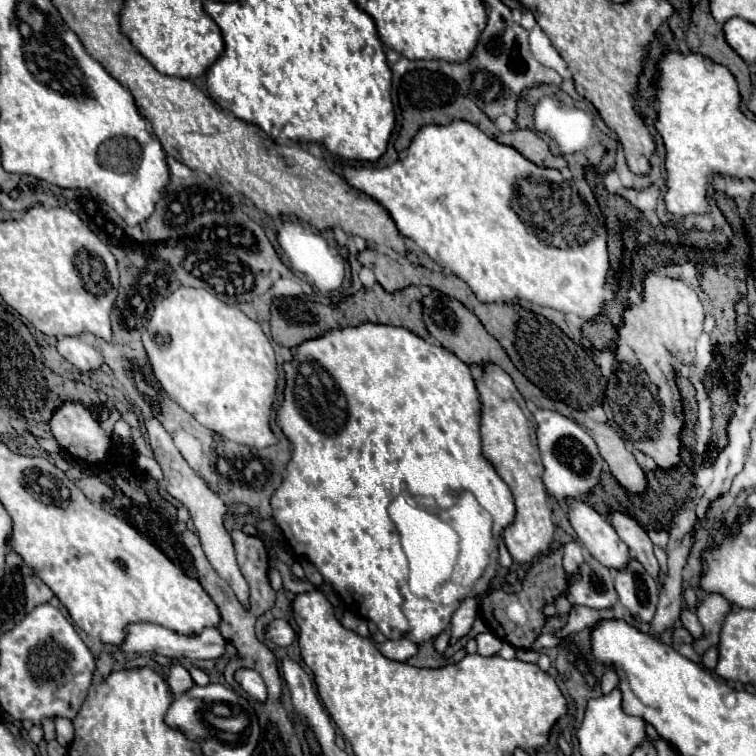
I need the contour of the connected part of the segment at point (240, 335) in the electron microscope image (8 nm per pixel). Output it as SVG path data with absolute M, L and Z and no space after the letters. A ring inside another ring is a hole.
M178 287L154 307L142 343L154 377L172 401L210 431L262 449L276 443L268 427L278 379L274 349L260 325L228 302L206 289Z

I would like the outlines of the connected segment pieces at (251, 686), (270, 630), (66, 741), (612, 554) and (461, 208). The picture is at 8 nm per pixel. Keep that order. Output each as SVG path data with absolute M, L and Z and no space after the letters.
M239 669L235 673L235 679L246 693L250 693L254 699L264 701L266 699L266 685L262 681L262 677L252 669Z
M274 619L272 623L268 623L264 635L266 635L268 641L272 641L272 643L278 645L278 647L290 645L290 643L294 641L294 637L296 637L294 629L292 629L284 619Z
M56 719L56 741L62 747L68 747L72 743L74 737L74 729L72 729L72 721L70 719Z
M568 497L566 507L572 529L594 559L608 569L622 569L628 565L628 547L594 507L574 497Z
M452 121L448 125L424 125L416 131L412 143L408 145L408 149L400 155L400 159L392 165L386 167L352 167L352 165L336 165L342 173L342 179L352 185L354 189L366 193L368 197L372 197L374 201L378 201L392 217L392 221L398 227L398 233L402 237L412 239L426 255L430 255L444 271L458 275L460 279L464 279L470 289L474 291L476 299L482 303L492 303L492 301L514 301L516 297L520 299L528 299L536 305L546 305L552 309L558 309L562 313L576 313L582 319L592 319L600 313L602 303L612 301L614 293L608 284L608 249L606 249L606 227L604 227L604 217L600 213L600 207L594 199L592 189L586 185L586 181L568 181L562 177L562 173L558 169L548 169L548 167L538 167L532 161L528 161L522 153L518 153L514 147L510 145L502 145L494 139L490 139L484 131L480 131L476 125L468 123L468 121Z

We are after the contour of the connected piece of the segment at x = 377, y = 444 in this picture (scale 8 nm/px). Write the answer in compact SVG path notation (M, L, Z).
M368 321L358 327L330 329L324 337L300 343L292 351L292 361L284 363L282 369L286 385L276 425L288 437L292 457L284 481L270 499L274 523L282 529L290 547L308 557L324 581L334 585L348 611L374 621L386 639L408 637L418 645L430 641L450 627L454 609L436 609L436 597L416 597L408 589L408 559L388 517L392 497L401 493L408 505L422 507L454 527L460 537L454 583L472 585L482 575L490 553L495 552L480 581L470 587L474 595L488 591L499 566L492 519L496 537L514 519L512 493L480 451L480 401L468 365L448 349L428 343L404 327Z

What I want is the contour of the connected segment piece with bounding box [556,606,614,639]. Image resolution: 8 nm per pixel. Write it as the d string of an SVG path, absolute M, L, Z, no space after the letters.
M573 606L569 613L568 623L562 629L556 631L556 636L564 639L586 627L593 627L602 618L613 618L613 612L613 608L595 611L585 606Z

